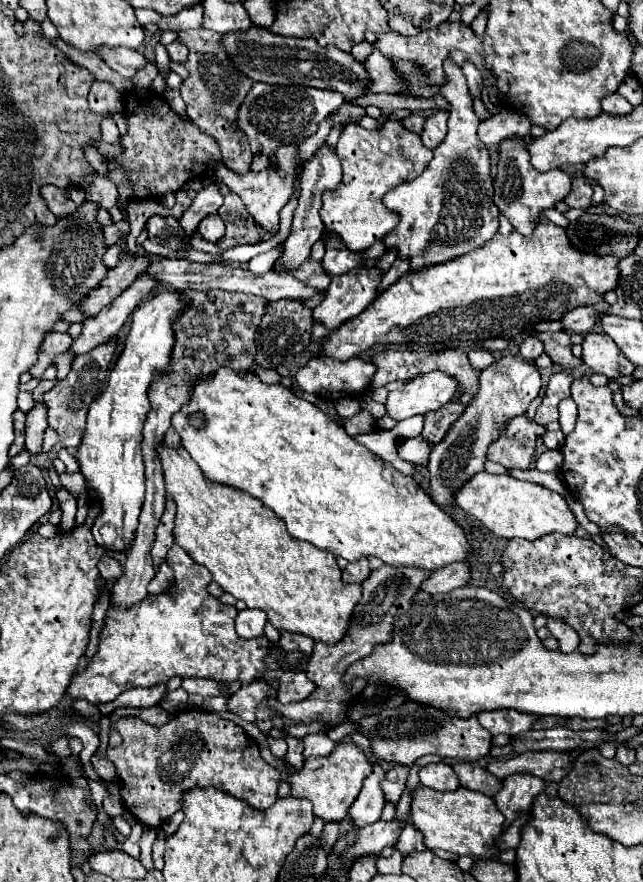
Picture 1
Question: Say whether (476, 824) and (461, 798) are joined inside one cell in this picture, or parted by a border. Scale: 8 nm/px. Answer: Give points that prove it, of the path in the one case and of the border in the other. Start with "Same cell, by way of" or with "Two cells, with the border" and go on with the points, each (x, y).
Same cell, by way of (476, 822), (461, 810)

